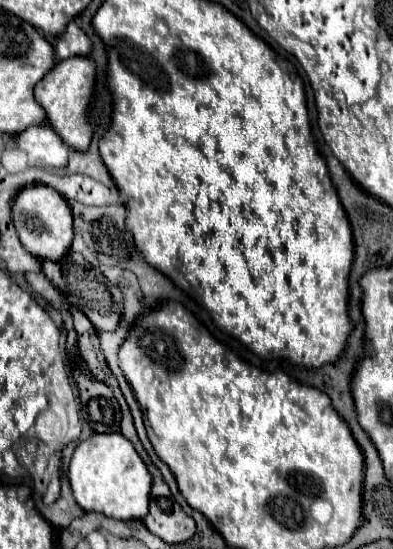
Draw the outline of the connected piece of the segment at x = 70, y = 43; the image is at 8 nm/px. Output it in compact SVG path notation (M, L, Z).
M71 21L67 25L67 31L59 37L55 45L55 57L67 59L73 55L89 55L91 49L93 49L91 39L85 35L85 31L75 21Z

